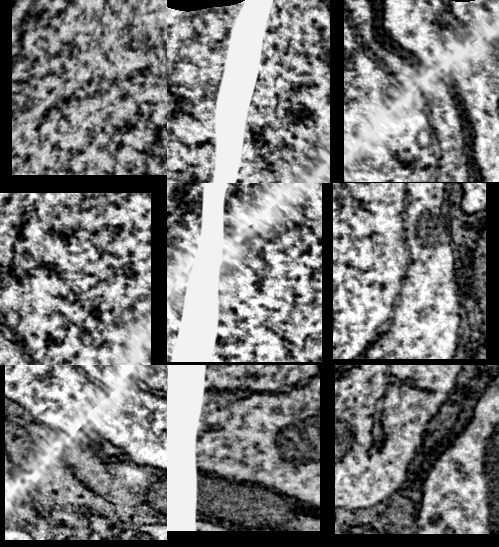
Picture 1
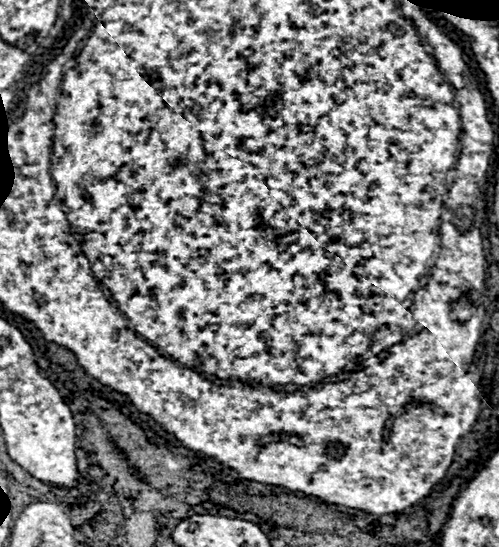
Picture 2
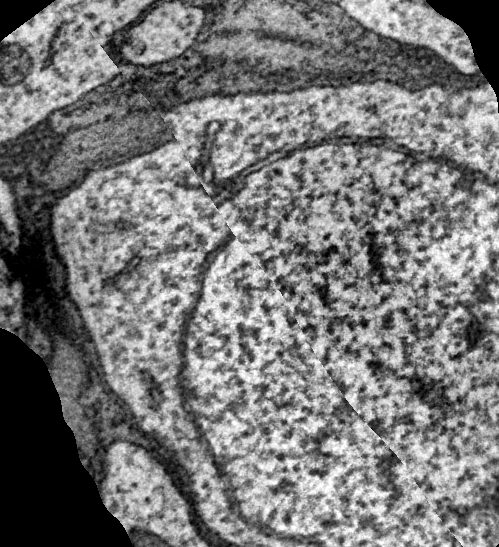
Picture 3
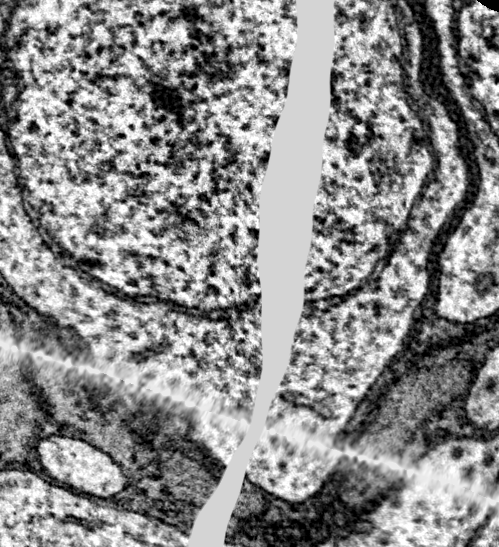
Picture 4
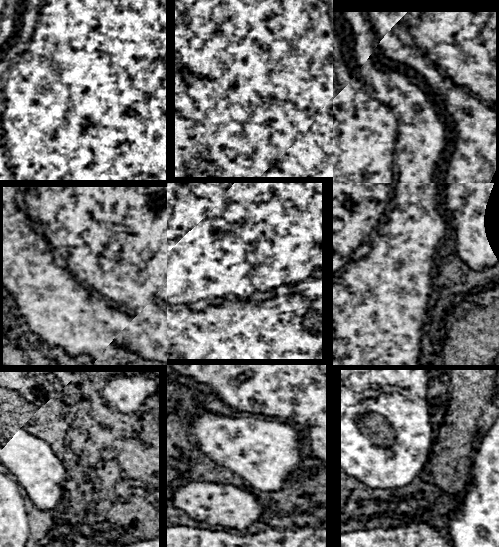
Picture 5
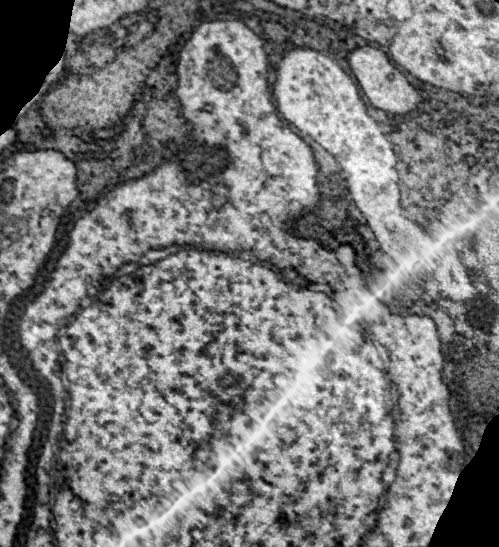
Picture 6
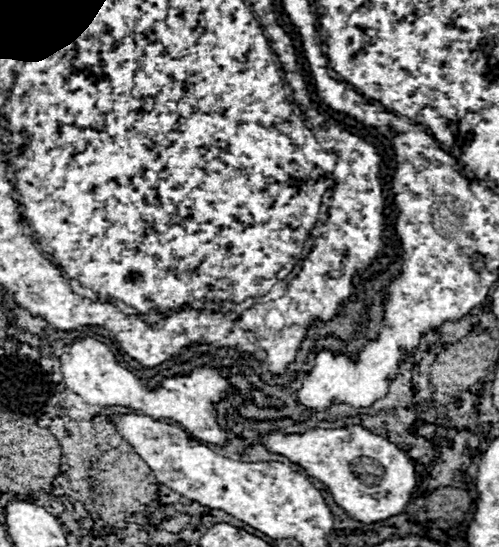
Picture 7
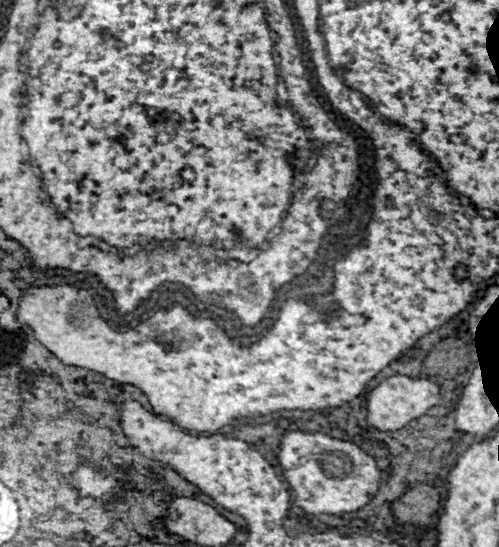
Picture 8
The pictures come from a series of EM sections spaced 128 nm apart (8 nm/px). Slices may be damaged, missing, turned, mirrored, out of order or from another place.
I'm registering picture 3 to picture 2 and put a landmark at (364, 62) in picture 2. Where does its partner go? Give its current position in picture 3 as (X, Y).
(354, 511)

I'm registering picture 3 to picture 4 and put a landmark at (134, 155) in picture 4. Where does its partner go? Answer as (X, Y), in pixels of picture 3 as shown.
(371, 267)

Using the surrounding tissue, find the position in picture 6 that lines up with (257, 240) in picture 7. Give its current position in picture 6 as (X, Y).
(183, 317)

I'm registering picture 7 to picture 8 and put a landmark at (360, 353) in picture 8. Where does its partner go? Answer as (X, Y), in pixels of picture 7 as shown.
(388, 360)

